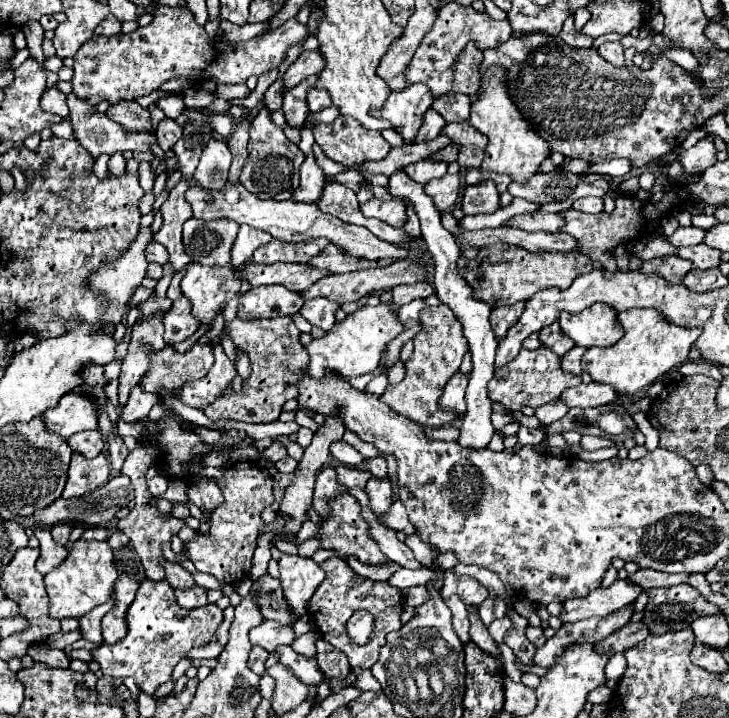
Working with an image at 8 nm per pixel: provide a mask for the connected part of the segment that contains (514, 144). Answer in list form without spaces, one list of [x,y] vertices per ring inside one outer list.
[[[489,71],[489,75],[485,75],[479,99],[471,105],[471,125],[489,139],[485,159],[479,167],[481,173],[501,173],[509,175],[517,183],[527,183],[539,173],[541,163],[551,157],[549,143],[545,143],[545,139],[541,139],[529,123],[521,119],[521,113],[513,107],[513,101],[505,95],[505,71]]]

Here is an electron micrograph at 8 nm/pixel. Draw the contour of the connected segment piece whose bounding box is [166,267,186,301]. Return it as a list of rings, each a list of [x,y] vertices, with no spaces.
[[[186,267],[173,276],[171,283],[170,283],[170,286],[169,286],[167,293],[166,293],[166,296],[169,299],[175,301],[180,296],[182,296],[180,282],[181,282],[182,278],[184,277],[185,273],[186,273]]]

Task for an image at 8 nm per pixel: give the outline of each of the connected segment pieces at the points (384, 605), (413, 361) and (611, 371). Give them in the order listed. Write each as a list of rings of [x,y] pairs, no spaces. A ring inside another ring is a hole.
[[[331,557],[331,559],[323,561],[321,569],[325,571],[325,579],[323,579],[321,587],[317,587],[317,591],[313,593],[313,597],[307,605],[311,621],[325,641],[329,641],[333,647],[337,647],[339,651],[343,651],[349,657],[351,667],[371,669],[379,659],[380,648],[385,643],[385,635],[401,629],[402,623],[399,621],[399,615],[403,611],[401,589],[391,587],[389,583],[383,583],[383,581],[373,581],[373,579],[357,575],[347,565],[347,561],[339,559],[339,557]],[[357,609],[367,609],[369,613],[375,615],[375,631],[371,634],[371,641],[365,647],[355,645],[345,631],[347,619]]]
[[[445,305],[427,307],[421,313],[421,319],[425,319],[425,331],[417,333],[417,337],[413,339],[415,349],[409,361],[405,363],[405,379],[397,385],[387,385],[385,393],[381,395],[381,401],[419,425],[443,427],[451,423],[457,415],[453,415],[453,411],[441,411],[437,407],[437,399],[441,397],[445,383],[453,377],[453,373],[463,361],[463,355],[467,353],[467,339],[461,333],[461,323]]]
[[[633,309],[617,315],[617,323],[623,327],[623,337],[611,347],[591,347],[583,355],[583,371],[597,383],[613,385],[617,393],[635,395],[651,387],[661,375],[687,361],[689,349],[695,343],[699,331],[689,331],[673,323],[665,323],[659,311]]]

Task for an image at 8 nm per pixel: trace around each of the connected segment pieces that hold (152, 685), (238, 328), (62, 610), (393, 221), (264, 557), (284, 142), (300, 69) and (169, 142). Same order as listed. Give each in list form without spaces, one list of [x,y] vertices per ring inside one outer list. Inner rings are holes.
[[[145,579],[139,589],[137,589],[137,595],[135,595],[135,601],[131,603],[131,607],[127,609],[127,635],[117,641],[115,645],[109,645],[109,643],[103,643],[99,645],[97,649],[93,649],[93,659],[101,665],[101,671],[103,675],[111,675],[111,677],[133,677],[137,687],[145,693],[145,695],[155,695],[155,691],[167,683],[171,679],[171,673],[173,673],[173,667],[183,659],[187,657],[187,653],[195,647],[203,647],[207,645],[215,631],[219,629],[221,621],[223,621],[223,611],[215,605],[207,605],[207,607],[198,609],[183,609],[177,605],[175,601],[175,595],[173,595],[173,589],[169,587],[167,581],[151,581],[151,579]]]
[[[287,315],[277,319],[253,319],[253,321],[233,319],[231,323],[225,323],[223,333],[227,333],[233,339],[235,347],[241,347],[243,351],[249,353],[253,373],[249,381],[243,383],[241,393],[225,391],[225,397],[221,395],[217,403],[209,405],[205,415],[211,419],[237,419],[247,423],[277,421],[283,403],[297,397],[297,387],[295,387],[297,373],[305,371],[309,365],[309,353],[299,341],[301,331]]]
[[[75,541],[65,563],[61,563],[57,571],[45,575],[45,587],[51,599],[49,615],[53,619],[81,619],[93,607],[111,599],[117,577],[119,575],[113,565],[113,553],[105,541]]]
[[[371,199],[367,203],[361,205],[361,213],[365,217],[377,217],[385,223],[389,223],[391,227],[403,227],[405,225],[405,205],[399,199],[391,199],[391,201],[379,201],[379,199]]]
[[[268,532],[259,536],[257,540],[257,549],[254,552],[252,567],[249,577],[255,581],[267,573],[268,563],[272,558],[271,552],[266,552],[266,544],[273,538],[273,533]]]
[[[263,107],[253,119],[249,127],[249,163],[245,163],[241,171],[241,185],[255,193],[259,199],[291,199],[291,193],[297,189],[299,183],[299,167],[305,159],[305,155],[299,151],[297,145],[293,145],[281,127],[277,127],[271,121],[271,113],[267,107]]]
[[[319,49],[313,51],[303,51],[299,55],[299,59],[287,69],[285,73],[285,89],[295,87],[297,83],[301,83],[303,79],[307,79],[309,75],[317,75],[321,73],[325,67],[325,57],[321,55]]]
[[[165,117],[157,127],[157,141],[159,141],[159,147],[163,151],[171,151],[173,145],[181,139],[181,135],[183,135],[181,127],[179,127],[179,123],[175,119]]]

